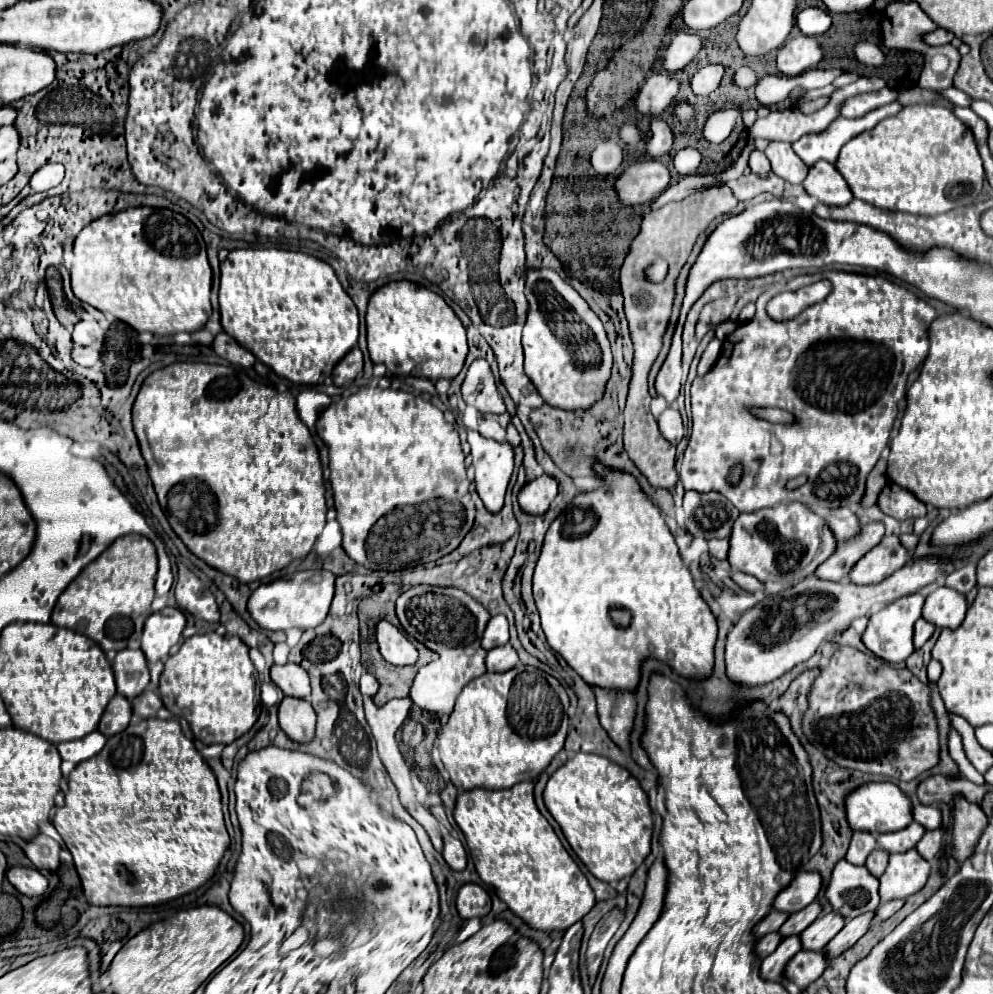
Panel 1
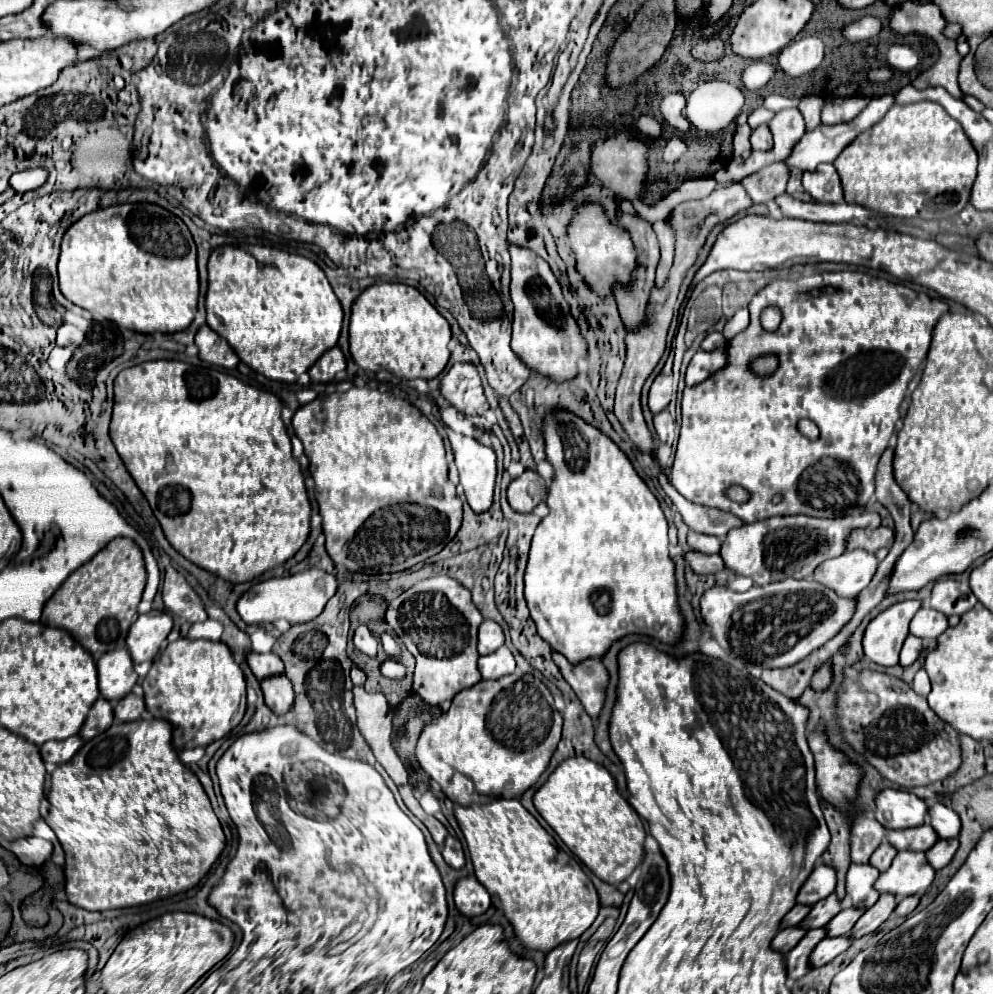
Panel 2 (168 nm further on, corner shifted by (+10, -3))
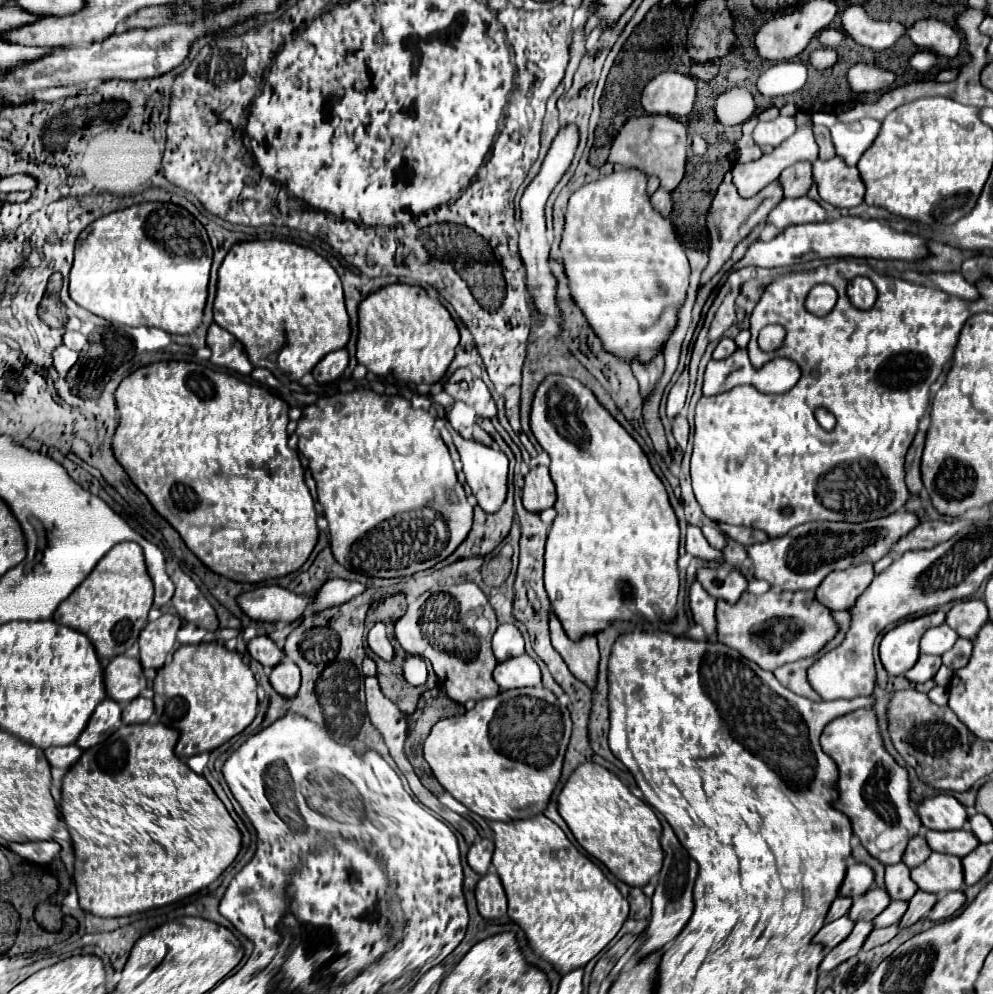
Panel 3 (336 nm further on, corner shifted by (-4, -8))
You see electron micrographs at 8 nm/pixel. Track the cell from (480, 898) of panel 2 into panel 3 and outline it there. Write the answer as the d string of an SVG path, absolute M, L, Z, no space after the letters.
M489 872L487 876L483 876L479 880L477 890L475 890L475 898L477 898L479 914L483 918L493 920L493 918L501 918L503 914L507 914L505 890L501 888L501 880L495 872Z

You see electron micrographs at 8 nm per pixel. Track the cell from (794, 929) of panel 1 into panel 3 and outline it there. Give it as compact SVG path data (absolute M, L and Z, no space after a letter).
M871 888L863 896L853 900L853 906L849 910L851 920L873 920L879 916L887 906L891 904L891 896L887 894L885 888Z

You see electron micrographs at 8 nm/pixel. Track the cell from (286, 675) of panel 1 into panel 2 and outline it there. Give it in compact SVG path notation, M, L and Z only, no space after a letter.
M249 653L247 663L249 663L249 667L257 679L277 677L277 675L285 673L285 665L281 663L281 659L275 653L265 653L265 655Z

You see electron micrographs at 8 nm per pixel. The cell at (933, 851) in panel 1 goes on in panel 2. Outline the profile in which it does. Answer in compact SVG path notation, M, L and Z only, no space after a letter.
M939 839L931 849L925 851L925 857L927 857L929 865L937 871L937 869L943 869L951 861L957 847L959 847L957 839Z

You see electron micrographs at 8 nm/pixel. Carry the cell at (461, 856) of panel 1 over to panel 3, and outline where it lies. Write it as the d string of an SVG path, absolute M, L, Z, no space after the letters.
M481 838L477 840L471 848L469 848L469 854L467 854L467 862L469 866L479 874L479 876L485 876L489 866L491 866L491 858L493 858L493 840L489 838Z

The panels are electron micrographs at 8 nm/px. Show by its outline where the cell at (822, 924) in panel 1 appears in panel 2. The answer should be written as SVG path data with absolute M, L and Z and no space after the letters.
M849 907L849 909L843 909L839 911L823 929L827 931L827 937L841 937L841 935L847 935L853 927L853 923L861 917L861 909L855 909L855 907Z

